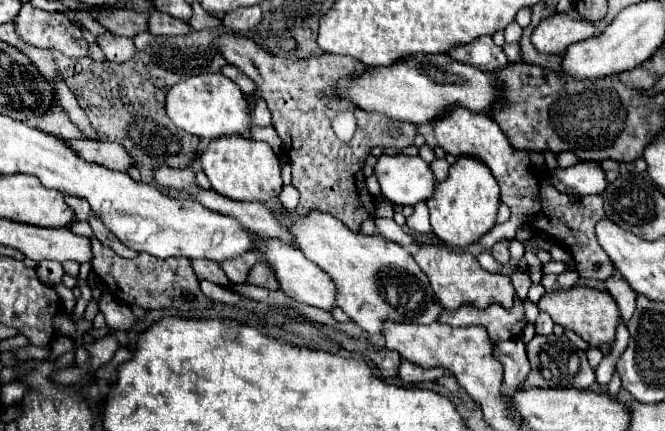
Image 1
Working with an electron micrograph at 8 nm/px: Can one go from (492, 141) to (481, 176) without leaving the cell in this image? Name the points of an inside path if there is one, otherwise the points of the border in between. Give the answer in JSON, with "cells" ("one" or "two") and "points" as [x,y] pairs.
{"cells":"two","points":[[456,158],[464,156],[474,157],[476,160],[484,163],[484,166],[491,170],[493,177],[495,177],[499,184],[500,202]]}

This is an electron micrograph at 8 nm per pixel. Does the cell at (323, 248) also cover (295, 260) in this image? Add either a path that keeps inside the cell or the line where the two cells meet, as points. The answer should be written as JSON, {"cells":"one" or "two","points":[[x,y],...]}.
{"cells":"two","points":[[296,246],[315,265],[318,265],[331,276],[338,291],[336,306]]}

